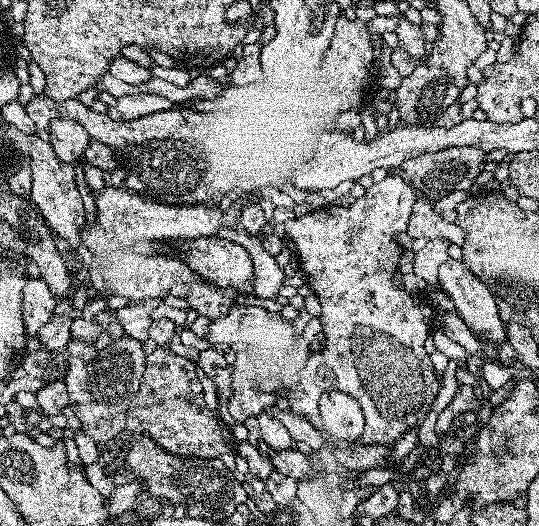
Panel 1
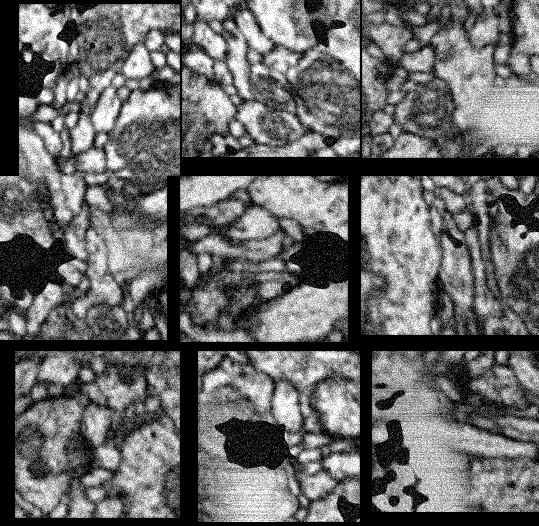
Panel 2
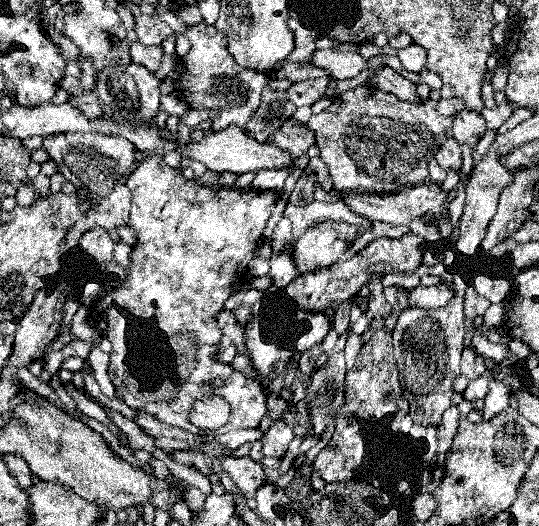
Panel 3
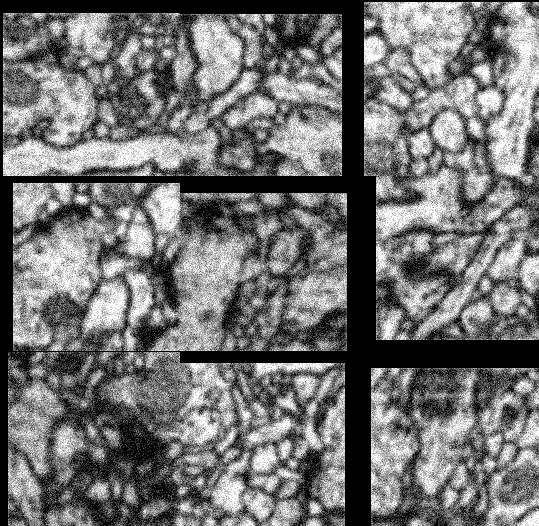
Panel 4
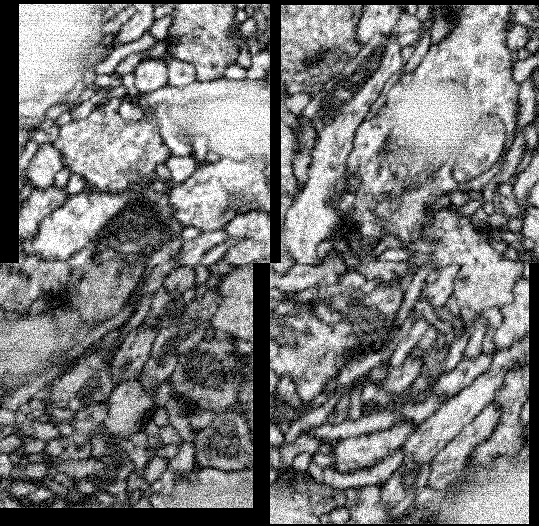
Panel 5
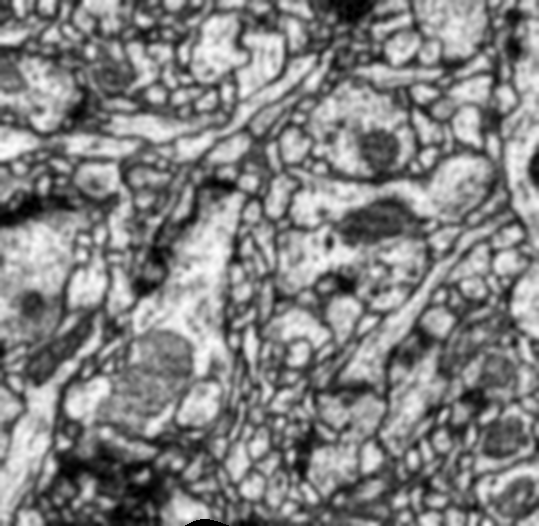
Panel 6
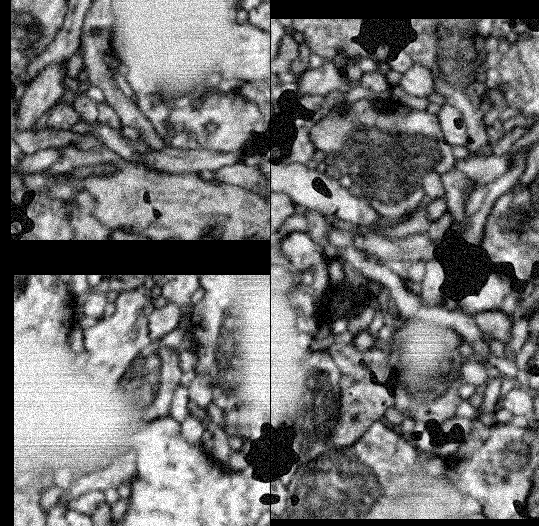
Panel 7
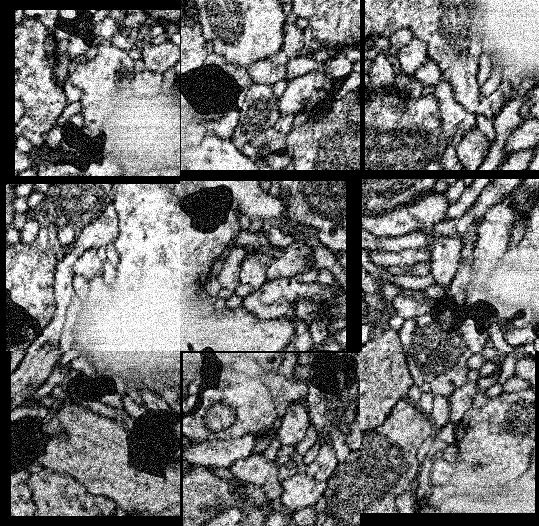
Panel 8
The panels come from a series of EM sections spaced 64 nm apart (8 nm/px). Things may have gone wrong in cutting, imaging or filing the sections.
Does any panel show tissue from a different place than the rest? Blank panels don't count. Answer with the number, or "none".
none

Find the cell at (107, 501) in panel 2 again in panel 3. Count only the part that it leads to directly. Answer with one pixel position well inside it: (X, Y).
(423, 507)

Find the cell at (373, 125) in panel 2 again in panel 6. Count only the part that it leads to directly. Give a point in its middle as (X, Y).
(209, 104)

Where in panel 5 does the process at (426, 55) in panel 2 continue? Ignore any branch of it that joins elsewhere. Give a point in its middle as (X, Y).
(440, 292)

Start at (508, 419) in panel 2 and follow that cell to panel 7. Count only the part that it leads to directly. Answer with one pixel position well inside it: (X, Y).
(44, 158)

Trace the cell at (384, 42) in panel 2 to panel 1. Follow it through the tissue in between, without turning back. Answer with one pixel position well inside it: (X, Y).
(410, 38)

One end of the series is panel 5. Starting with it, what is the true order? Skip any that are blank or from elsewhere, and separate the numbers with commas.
5, 6, 4, 1, 3, 8, 7, 2

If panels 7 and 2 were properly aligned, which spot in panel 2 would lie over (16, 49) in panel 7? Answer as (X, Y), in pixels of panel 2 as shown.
(535, 302)

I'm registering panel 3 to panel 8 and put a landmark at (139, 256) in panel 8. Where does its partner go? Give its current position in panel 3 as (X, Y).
(151, 234)

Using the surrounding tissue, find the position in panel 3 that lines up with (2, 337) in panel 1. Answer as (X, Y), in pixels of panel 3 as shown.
(523, 306)

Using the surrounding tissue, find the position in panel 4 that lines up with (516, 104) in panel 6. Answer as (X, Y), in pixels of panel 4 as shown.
(500, 106)

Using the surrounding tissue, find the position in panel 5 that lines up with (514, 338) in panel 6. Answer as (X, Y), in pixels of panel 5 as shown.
(217, 335)

